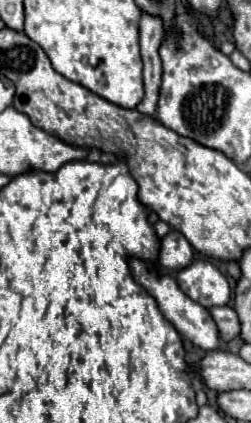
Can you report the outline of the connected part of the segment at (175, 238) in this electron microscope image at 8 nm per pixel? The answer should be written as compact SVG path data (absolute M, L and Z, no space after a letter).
M171 230L165 238L161 238L161 250L159 250L159 264L167 270L179 272L185 268L185 264L193 262L193 248L189 240L177 230Z

